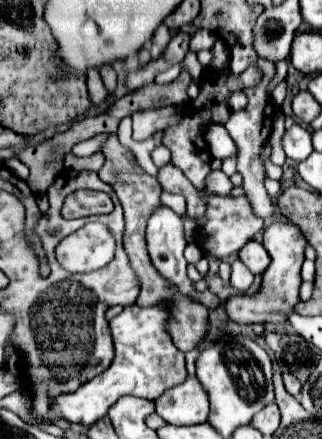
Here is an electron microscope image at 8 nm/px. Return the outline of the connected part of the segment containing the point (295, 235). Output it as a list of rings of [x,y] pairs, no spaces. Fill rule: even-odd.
[[[272,222],[264,230],[264,248],[268,250],[272,262],[268,270],[262,274],[262,284],[256,294],[236,294],[230,296],[224,304],[226,314],[238,324],[282,324],[288,318],[288,310],[294,312],[300,302],[300,268],[304,262],[304,246],[306,240],[296,224],[290,222]]]

